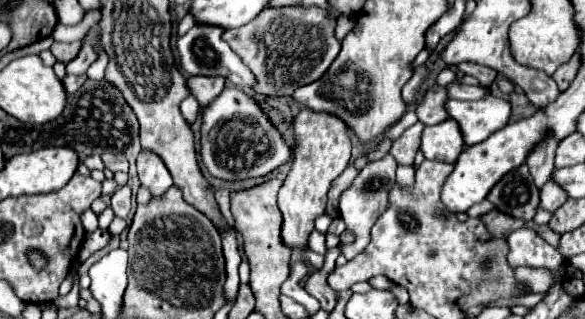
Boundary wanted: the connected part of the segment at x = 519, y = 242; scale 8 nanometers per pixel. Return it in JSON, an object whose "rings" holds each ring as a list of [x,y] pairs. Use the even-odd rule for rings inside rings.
{"rings":[[[526,227],[514,231],[508,237],[508,245],[510,245],[508,263],[512,267],[530,265],[558,271],[558,267],[564,263],[564,257],[552,245],[548,245],[536,231]]]}

